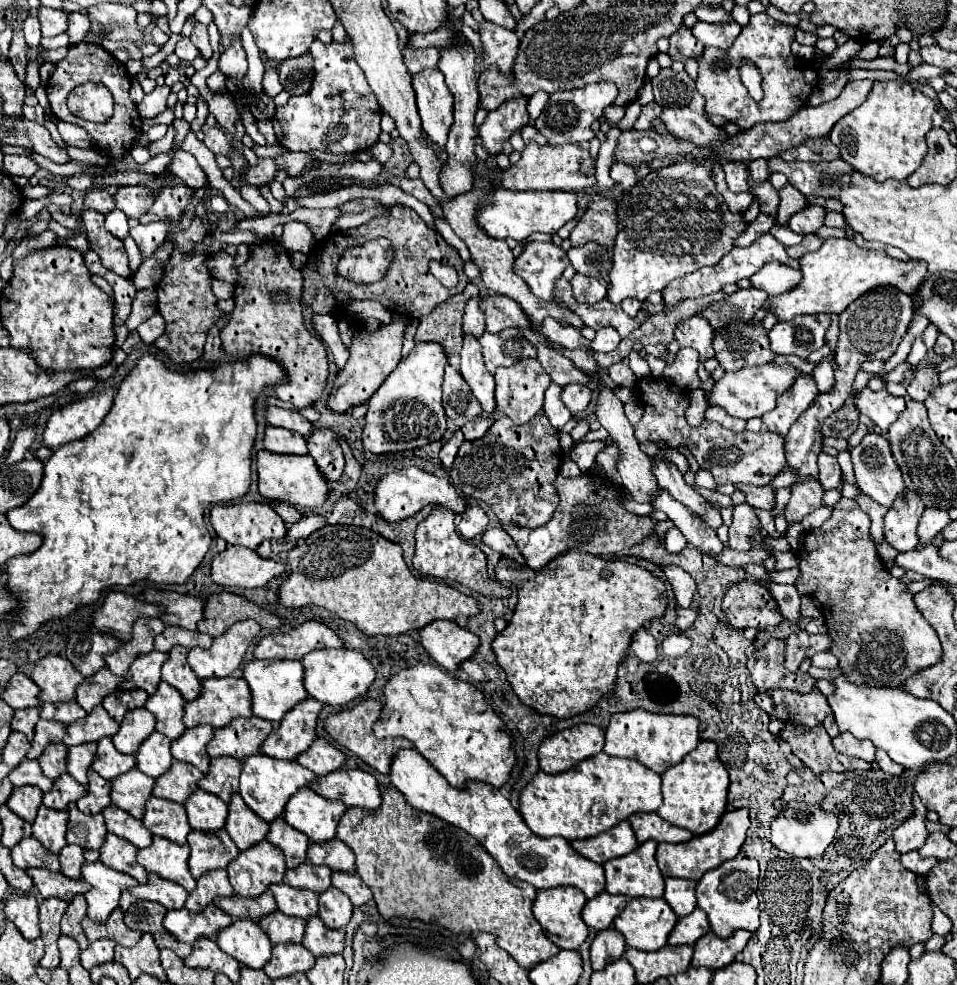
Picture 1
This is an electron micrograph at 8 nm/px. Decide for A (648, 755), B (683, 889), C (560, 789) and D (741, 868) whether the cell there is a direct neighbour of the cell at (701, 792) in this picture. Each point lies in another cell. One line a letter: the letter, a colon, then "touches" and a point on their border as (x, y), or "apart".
A: touches (682, 760)
B: apart
C: touches (661, 792)
D: apart

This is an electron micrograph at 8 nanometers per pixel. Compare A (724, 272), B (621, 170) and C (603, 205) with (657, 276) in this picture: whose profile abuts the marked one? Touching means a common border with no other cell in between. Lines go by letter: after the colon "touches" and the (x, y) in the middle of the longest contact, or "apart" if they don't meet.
A: touches (698, 268)
B: touches (631, 187)
C: touches (616, 225)

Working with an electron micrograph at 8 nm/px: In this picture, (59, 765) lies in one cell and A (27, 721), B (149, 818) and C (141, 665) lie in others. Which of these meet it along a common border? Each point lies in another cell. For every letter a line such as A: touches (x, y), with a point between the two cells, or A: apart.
A: apart
B: apart
C: apart

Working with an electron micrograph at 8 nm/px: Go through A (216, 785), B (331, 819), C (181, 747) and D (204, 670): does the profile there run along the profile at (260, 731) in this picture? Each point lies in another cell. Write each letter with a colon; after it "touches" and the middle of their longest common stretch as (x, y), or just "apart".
A: touches (226, 755)
B: apart
C: touches (206, 744)
D: apart

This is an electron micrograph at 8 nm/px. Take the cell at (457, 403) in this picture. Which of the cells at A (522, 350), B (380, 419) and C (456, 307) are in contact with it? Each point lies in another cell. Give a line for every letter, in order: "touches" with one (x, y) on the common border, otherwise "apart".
A: apart
B: touches (442, 393)
C: touches (453, 367)

